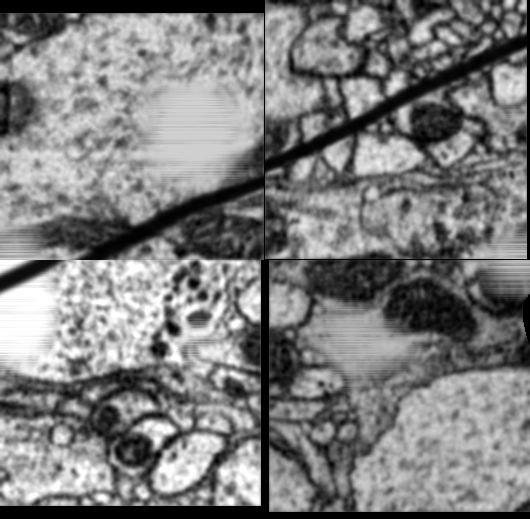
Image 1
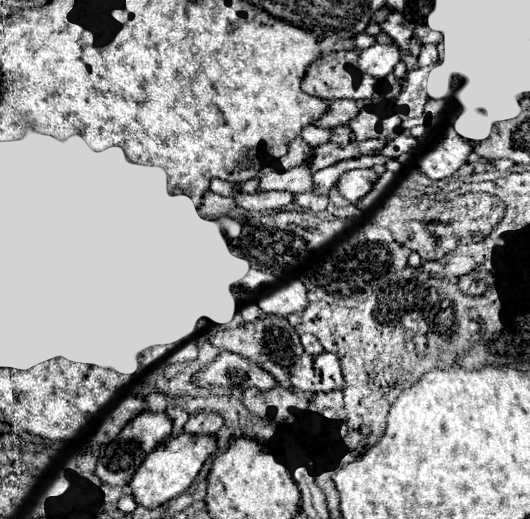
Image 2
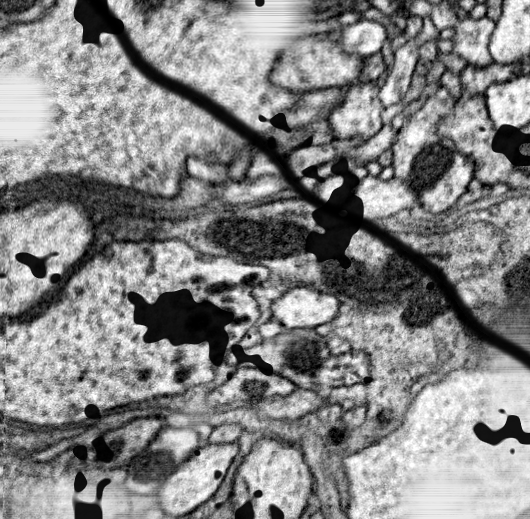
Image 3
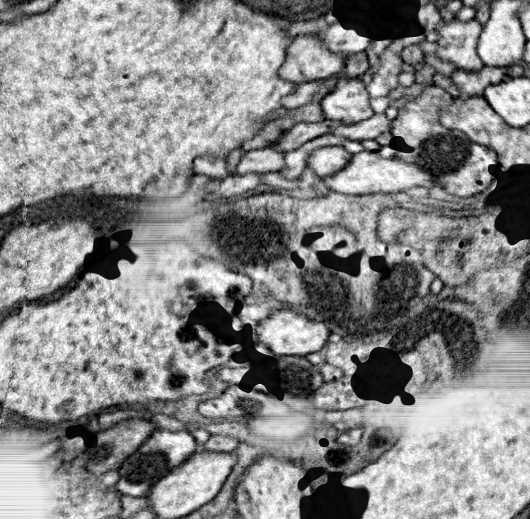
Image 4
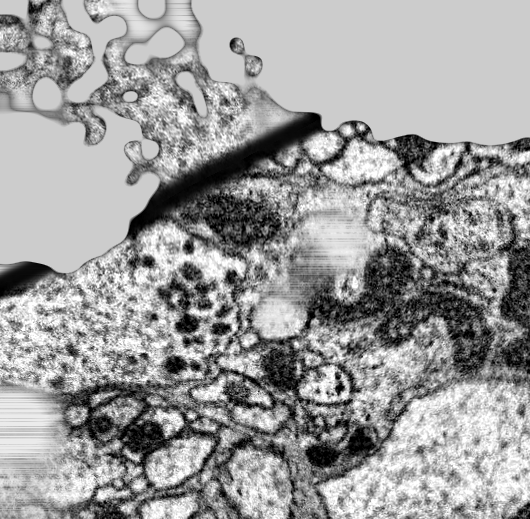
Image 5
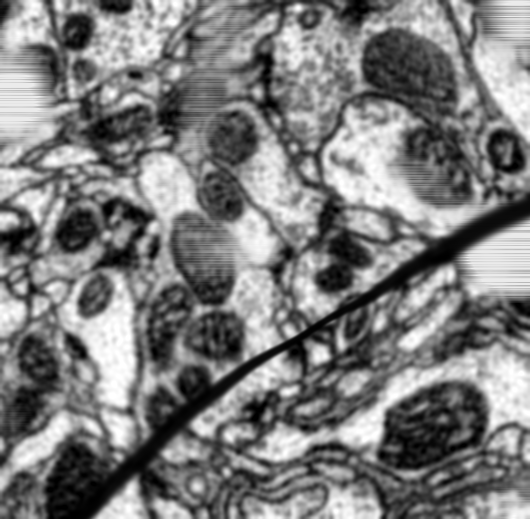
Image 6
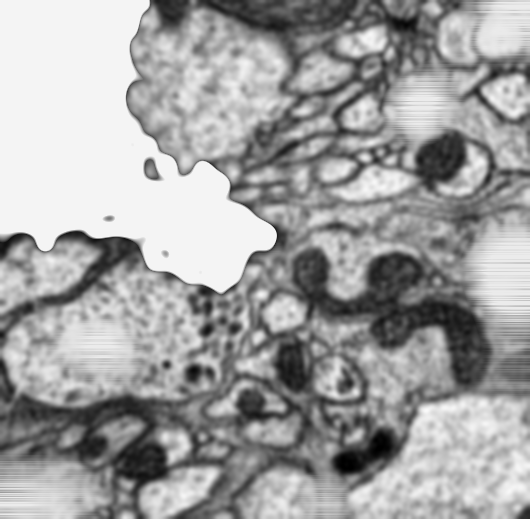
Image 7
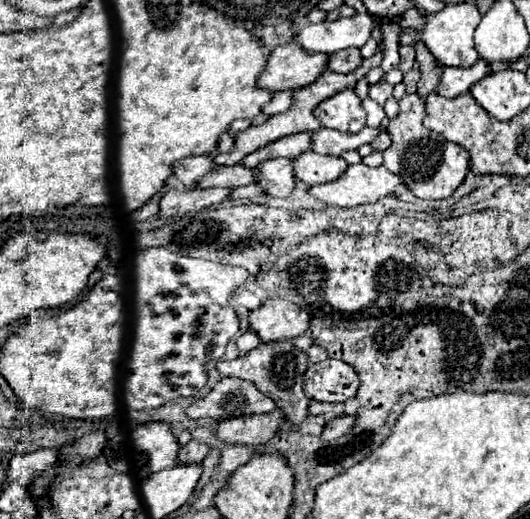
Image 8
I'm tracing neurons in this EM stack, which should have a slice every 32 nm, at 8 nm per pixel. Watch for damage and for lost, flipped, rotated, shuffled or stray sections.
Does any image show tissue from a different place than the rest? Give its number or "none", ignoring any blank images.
6

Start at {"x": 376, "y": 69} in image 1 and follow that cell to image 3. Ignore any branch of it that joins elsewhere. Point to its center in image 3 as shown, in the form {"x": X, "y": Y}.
{"x": 373, "y": 68}

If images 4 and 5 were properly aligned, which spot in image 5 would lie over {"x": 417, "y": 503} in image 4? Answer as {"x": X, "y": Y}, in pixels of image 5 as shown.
{"x": 403, "y": 511}

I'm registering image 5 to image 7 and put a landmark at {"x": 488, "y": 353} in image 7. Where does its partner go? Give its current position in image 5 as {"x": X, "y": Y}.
{"x": 489, "y": 339}

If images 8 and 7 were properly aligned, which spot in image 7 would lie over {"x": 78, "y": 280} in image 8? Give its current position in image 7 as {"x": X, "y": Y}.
{"x": 76, "y": 277}

